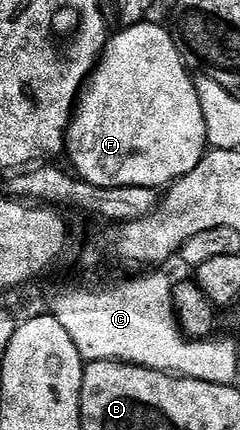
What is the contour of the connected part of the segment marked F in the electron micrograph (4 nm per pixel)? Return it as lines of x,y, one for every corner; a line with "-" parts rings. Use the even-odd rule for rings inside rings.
144,22
134,24
131,28
116,31
108,39
107,47
103,49
103,55
99,58
94,72
87,78
83,91
80,92
75,110
71,118
71,125
67,128
67,143
65,145
66,155
71,155
70,167
74,175
79,179
89,182
93,186
102,188
120,188
121,186
145,186
156,190
166,189
168,186
181,179
185,174
202,162
205,153
208,151
207,135
205,134
205,114
201,114
201,98
197,98
195,80
186,64
183,63
179,48
175,44
175,37
171,35
166,27
159,24

